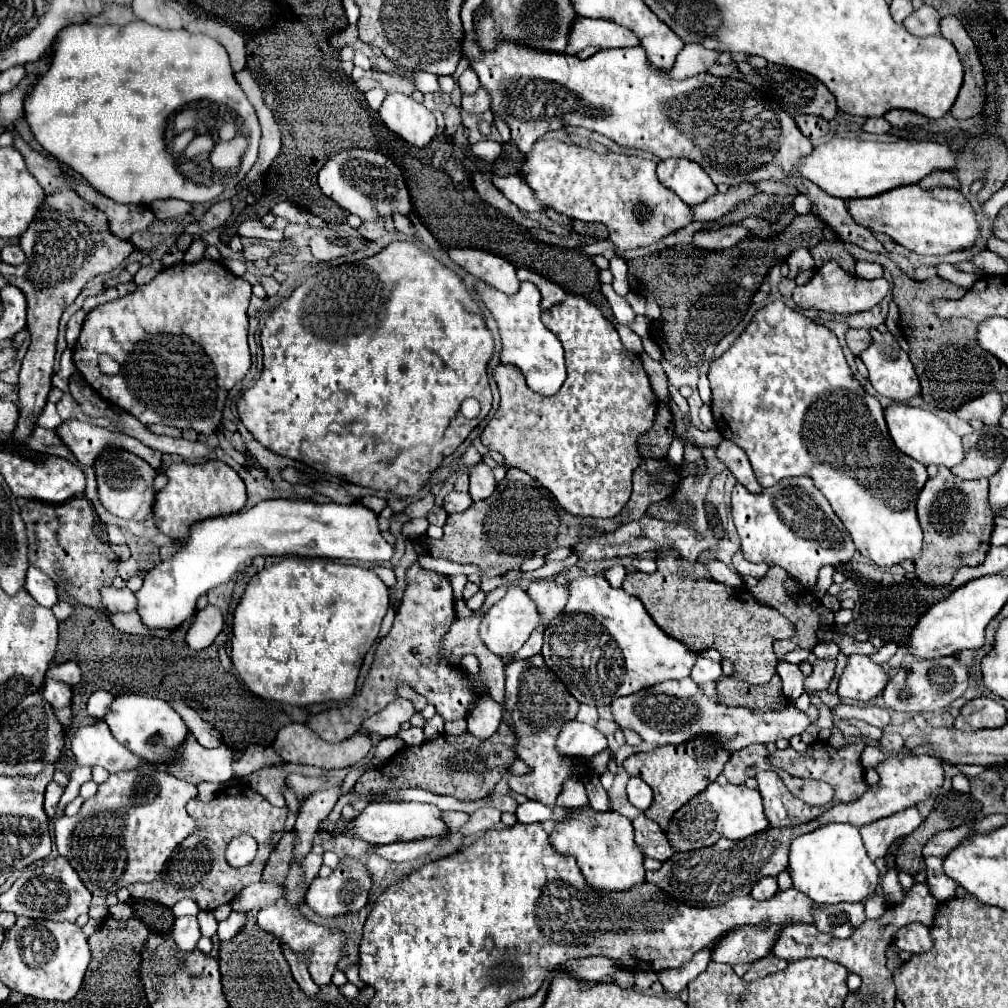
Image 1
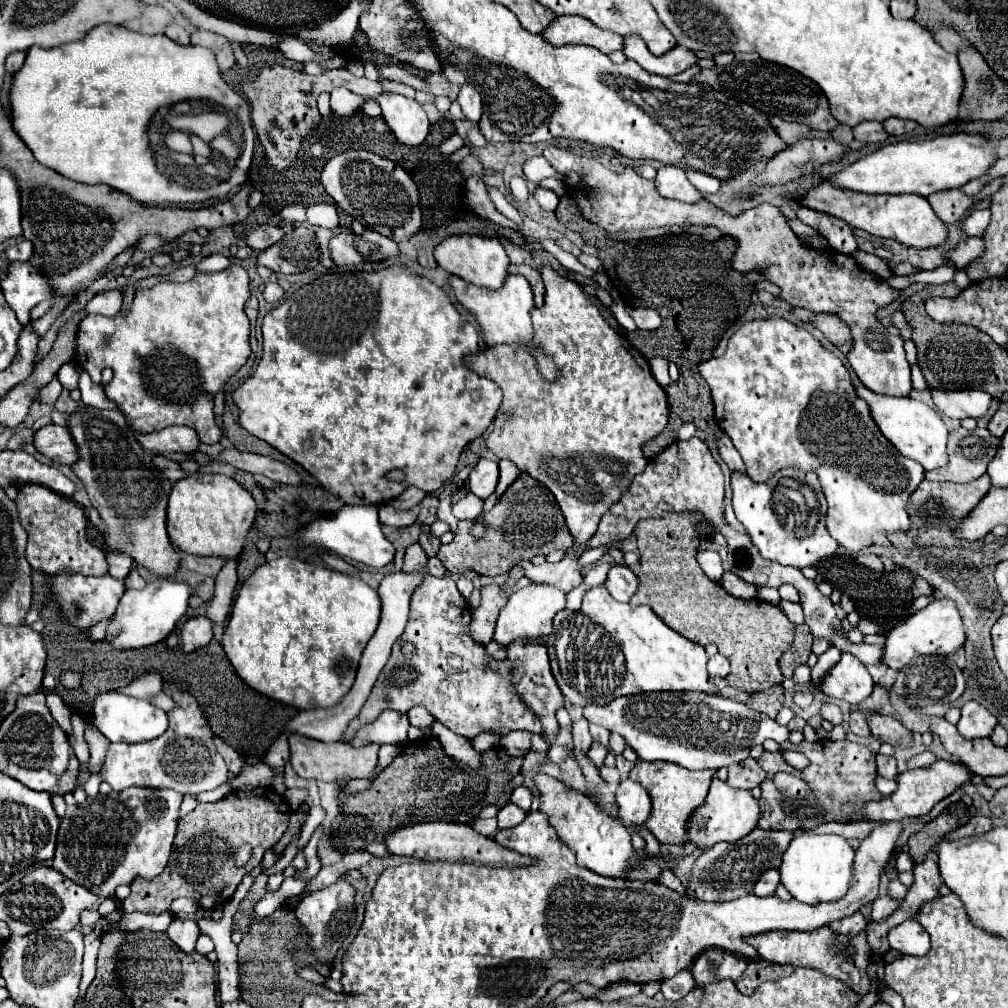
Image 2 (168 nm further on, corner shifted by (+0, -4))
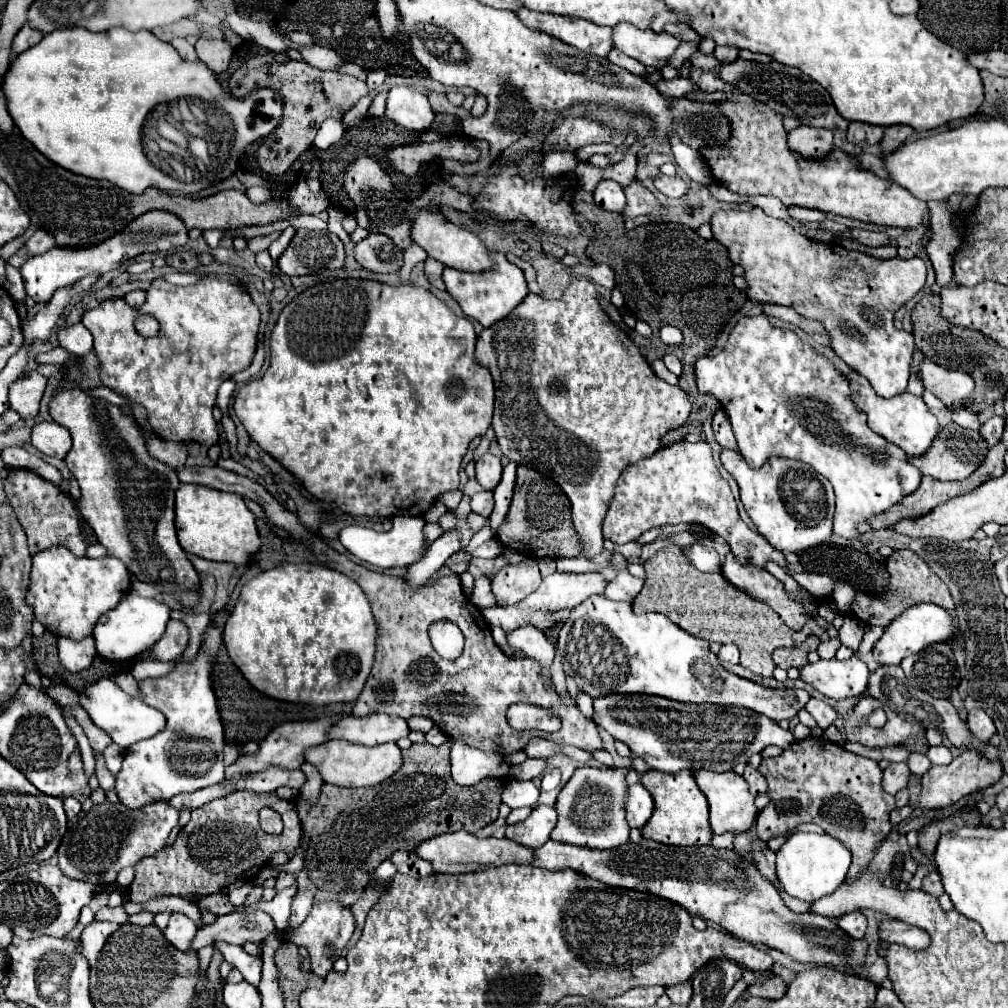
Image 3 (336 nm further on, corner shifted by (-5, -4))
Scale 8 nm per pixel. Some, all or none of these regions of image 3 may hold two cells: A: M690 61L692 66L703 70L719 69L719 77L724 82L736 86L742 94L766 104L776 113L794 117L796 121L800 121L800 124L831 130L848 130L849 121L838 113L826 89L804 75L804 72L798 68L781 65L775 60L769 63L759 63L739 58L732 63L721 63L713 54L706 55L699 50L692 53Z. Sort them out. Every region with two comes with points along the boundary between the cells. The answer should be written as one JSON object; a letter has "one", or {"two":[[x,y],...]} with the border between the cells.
{"A":"one"}

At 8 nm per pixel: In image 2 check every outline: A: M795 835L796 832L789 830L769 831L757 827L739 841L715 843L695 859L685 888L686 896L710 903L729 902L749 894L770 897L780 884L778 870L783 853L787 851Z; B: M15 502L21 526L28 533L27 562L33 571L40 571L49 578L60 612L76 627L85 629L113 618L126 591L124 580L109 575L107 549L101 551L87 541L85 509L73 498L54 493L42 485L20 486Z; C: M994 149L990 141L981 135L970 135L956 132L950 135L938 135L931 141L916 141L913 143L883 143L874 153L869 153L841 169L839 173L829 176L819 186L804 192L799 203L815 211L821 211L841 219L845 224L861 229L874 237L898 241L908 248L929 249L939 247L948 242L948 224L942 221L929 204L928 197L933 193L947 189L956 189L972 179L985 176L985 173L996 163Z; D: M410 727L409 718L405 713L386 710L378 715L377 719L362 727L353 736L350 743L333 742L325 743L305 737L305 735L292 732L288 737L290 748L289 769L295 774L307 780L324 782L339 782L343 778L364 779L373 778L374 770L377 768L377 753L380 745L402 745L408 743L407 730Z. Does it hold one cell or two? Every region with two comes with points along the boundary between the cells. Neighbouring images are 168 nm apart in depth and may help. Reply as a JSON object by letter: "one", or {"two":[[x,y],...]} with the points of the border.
{"A":{"two":[[777,870],[775,868],[767,870],[754,883],[752,893]]},"B":{"two":[[108,574],[92,576],[72,572],[56,574],[49,578]]},"C":{"two":[[828,180],[832,186],[839,189],[865,193],[916,193],[925,198]]},"D":{"two":[[349,743],[360,746],[374,742],[379,746]]}}

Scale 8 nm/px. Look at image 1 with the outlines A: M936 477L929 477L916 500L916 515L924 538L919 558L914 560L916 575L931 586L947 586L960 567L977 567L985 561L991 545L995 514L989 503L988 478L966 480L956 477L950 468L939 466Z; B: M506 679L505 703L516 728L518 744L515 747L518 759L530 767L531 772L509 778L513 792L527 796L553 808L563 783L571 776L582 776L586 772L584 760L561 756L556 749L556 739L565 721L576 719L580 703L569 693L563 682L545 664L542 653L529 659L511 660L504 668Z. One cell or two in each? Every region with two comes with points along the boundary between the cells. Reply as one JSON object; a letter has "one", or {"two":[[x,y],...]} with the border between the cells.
{"A":"one","B":"one"}

